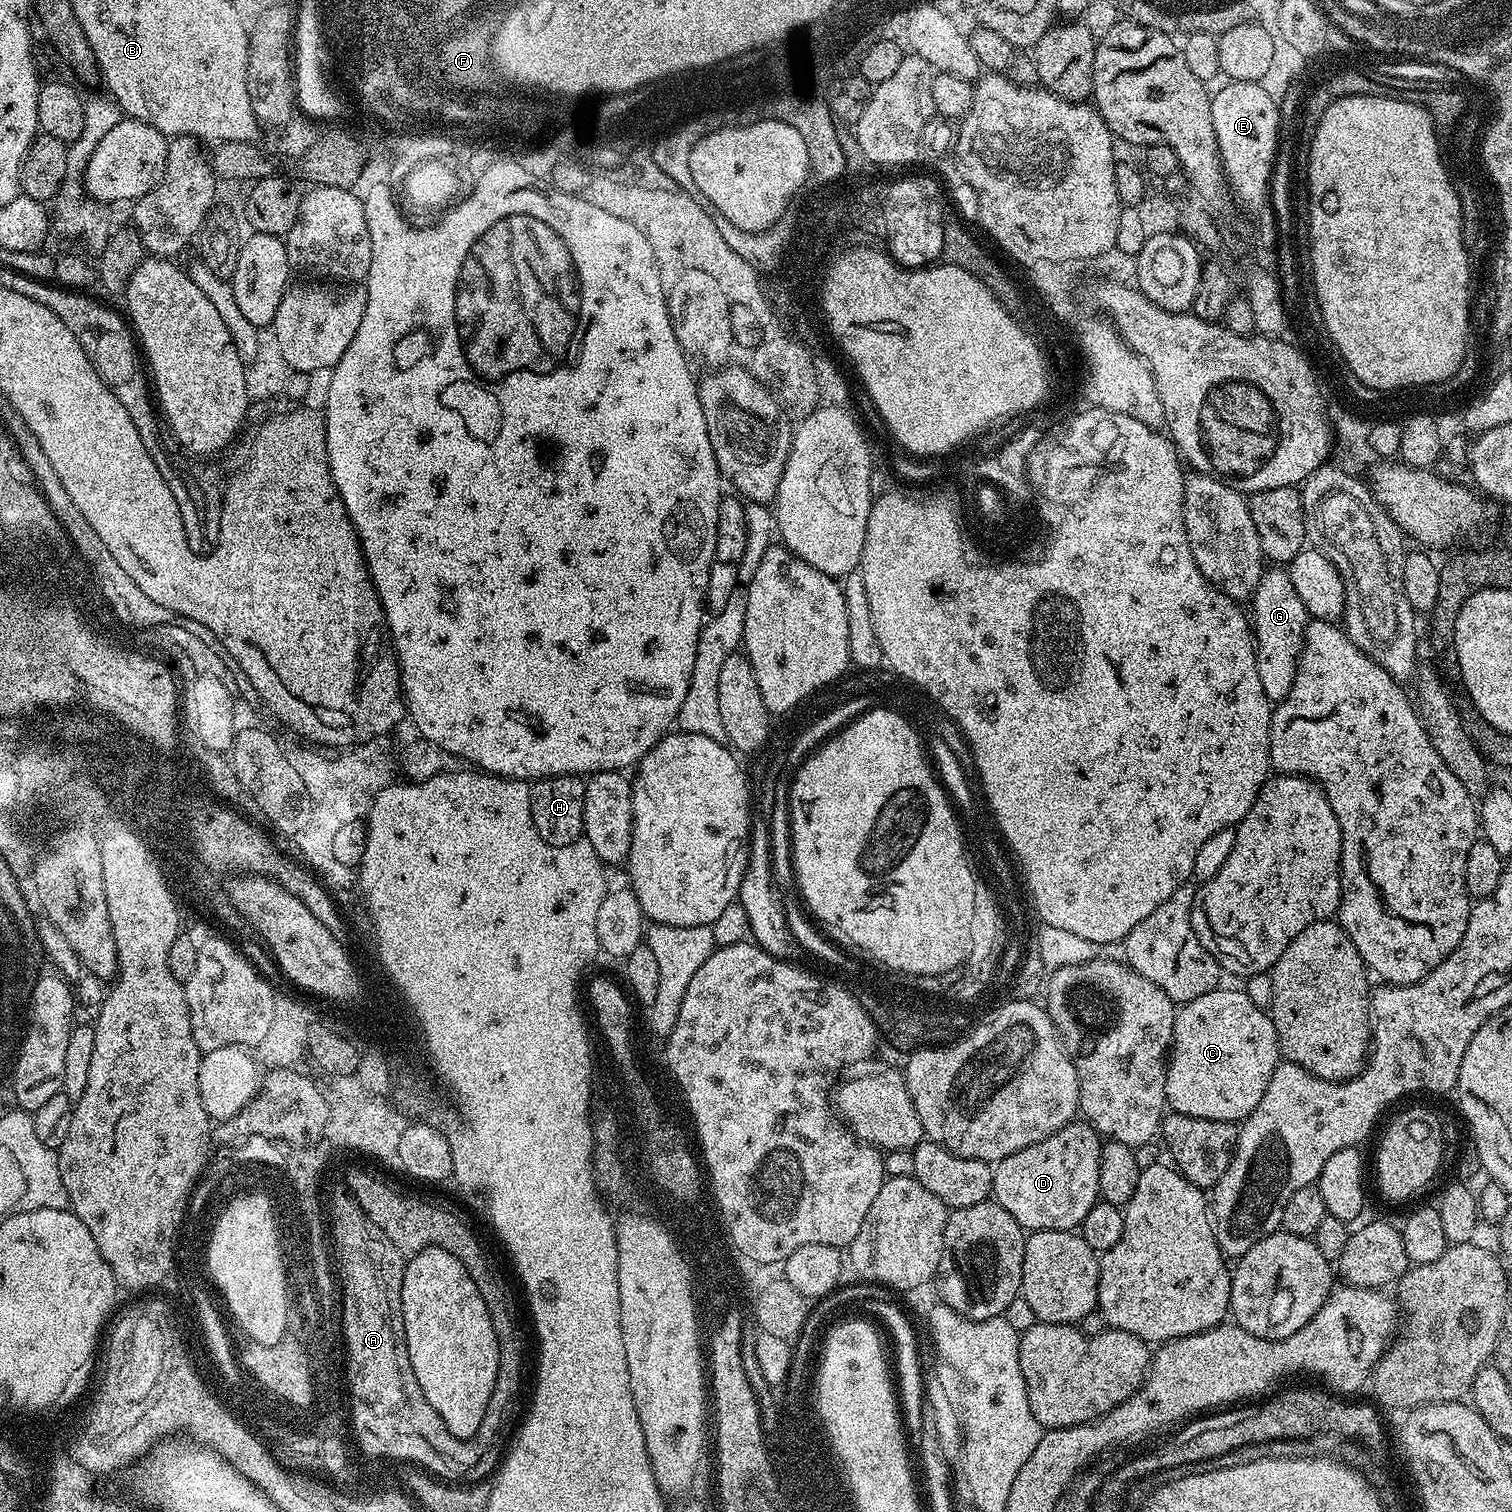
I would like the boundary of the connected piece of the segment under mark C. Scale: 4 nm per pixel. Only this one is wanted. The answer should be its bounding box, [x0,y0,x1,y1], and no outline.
[1166,988,1279,1123]

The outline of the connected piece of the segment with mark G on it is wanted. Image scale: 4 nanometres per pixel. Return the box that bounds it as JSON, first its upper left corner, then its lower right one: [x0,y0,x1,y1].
[1250,566,1309,702]

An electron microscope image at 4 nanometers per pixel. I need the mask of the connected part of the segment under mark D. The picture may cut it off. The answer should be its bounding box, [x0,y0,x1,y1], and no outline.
[992,1122,1101,1232]

